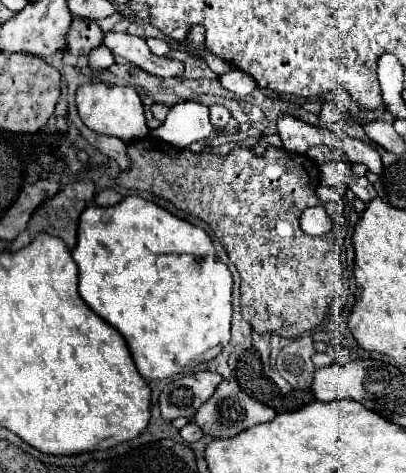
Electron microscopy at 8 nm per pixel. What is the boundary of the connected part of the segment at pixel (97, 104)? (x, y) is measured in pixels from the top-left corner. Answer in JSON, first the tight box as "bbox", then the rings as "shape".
{"bbox":[77,84,149,142],"shape":[[[85,84],[77,90],[77,110],[85,126],[103,136],[115,136],[125,142],[147,136],[149,128],[145,124],[145,110],[139,94],[131,86],[115,84]]]}

